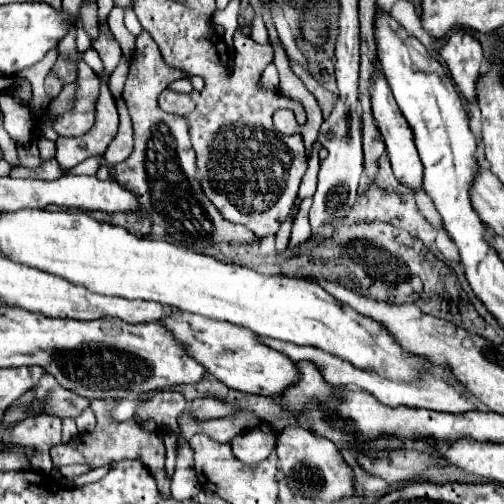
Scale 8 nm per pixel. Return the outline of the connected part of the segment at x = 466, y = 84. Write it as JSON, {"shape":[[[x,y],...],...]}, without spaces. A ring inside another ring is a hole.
{"shape":[[[456,30],[448,36],[440,56],[444,58],[454,84],[458,86],[460,94],[468,100],[476,100],[476,80],[480,78],[480,64],[482,64],[482,46],[480,42],[466,30]]]}

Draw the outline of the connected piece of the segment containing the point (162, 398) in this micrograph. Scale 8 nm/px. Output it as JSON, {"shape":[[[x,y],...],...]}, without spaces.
{"shape":[[[160,390],[150,400],[142,402],[134,416],[138,420],[154,420],[162,432],[172,432],[178,416],[186,410],[186,400],[176,390]]]}

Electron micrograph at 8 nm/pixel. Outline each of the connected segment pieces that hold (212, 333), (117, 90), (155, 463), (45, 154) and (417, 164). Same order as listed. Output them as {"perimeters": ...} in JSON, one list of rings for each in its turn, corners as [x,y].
{"perimeters":[[[[180,314],[176,316],[176,320],[166,320],[164,322],[166,328],[170,328],[170,332],[176,336],[176,340],[180,340],[186,348],[188,354],[198,360],[200,364],[204,364],[204,368],[208,368],[208,372],[218,378],[220,382],[224,382],[228,388],[246,392],[246,394],[260,394],[260,396],[282,396],[292,384],[298,384],[300,380],[300,372],[296,368],[296,364],[286,358],[284,354],[264,346],[258,342],[258,336],[254,332],[248,332],[248,328],[236,328],[236,324],[228,324],[228,322],[220,322],[220,320],[212,320],[212,318],[204,318],[204,316],[194,316],[194,314]]],[[[122,58],[120,64],[118,64],[118,68],[116,68],[116,70],[112,72],[112,76],[110,76],[110,92],[112,92],[114,98],[118,98],[118,96],[122,94],[122,88],[124,88],[126,76],[128,76],[128,68],[130,68],[128,60]]],[[[92,400],[96,412],[100,412],[98,424],[92,432],[86,432],[82,436],[74,436],[78,440],[72,440],[68,444],[58,444],[52,448],[52,462],[54,466],[70,466],[70,464],[86,464],[90,468],[100,468],[110,462],[118,460],[140,460],[154,476],[158,484],[160,496],[170,498],[170,480],[164,472],[164,444],[162,444],[162,434],[160,432],[144,432],[136,420],[126,420],[126,422],[114,422],[110,418],[110,408],[116,404],[116,400]]],[[[40,138],[40,140],[38,140],[38,150],[40,150],[40,158],[42,158],[42,160],[54,158],[54,152],[56,152],[54,142],[50,142],[50,140],[46,140],[46,138]]],[[[376,74],[376,80],[372,82],[372,110],[374,110],[374,120],[382,132],[390,162],[392,162],[392,172],[398,178],[400,184],[404,184],[410,190],[420,190],[422,188],[422,162],[418,156],[418,150],[414,146],[412,132],[408,128],[408,122],[404,120],[402,112],[396,108],[396,100],[392,100],[392,92],[384,80],[382,74]]]]}

